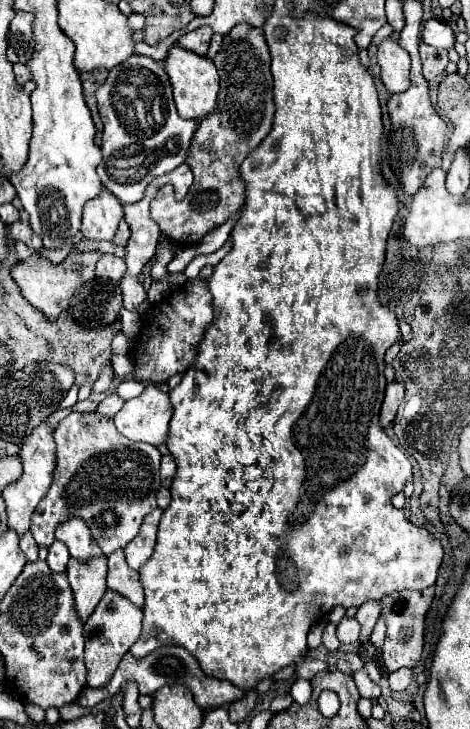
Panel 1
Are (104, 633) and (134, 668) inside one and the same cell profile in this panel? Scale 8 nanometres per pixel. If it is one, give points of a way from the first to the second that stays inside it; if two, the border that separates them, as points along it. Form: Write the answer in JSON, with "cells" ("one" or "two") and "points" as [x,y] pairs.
{"cells":"two","points":[[87,686],[95,688],[104,687],[111,680],[122,657],[129,652]]}

